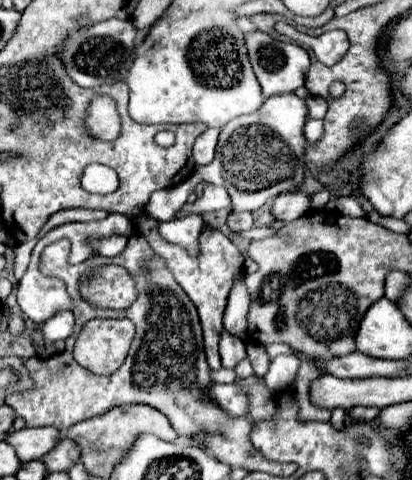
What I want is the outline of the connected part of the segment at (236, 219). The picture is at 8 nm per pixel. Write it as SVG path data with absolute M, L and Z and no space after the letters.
M231 212L227 218L227 224L233 232L241 232L241 230L249 230L253 226L253 214L251 212Z

